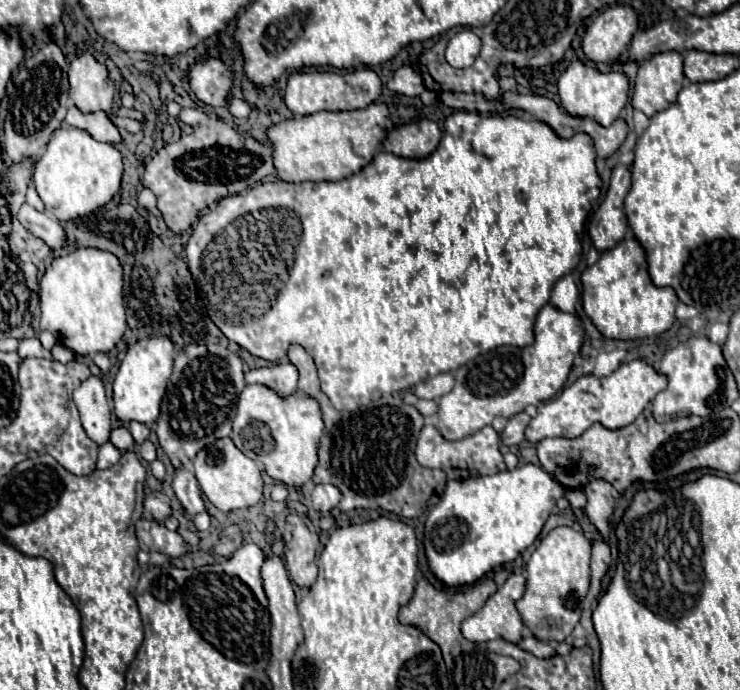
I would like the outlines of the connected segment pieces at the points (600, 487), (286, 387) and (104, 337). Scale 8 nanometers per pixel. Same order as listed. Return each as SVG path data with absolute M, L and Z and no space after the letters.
M592 481L584 487L584 493L588 497L586 503L586 515L588 519L596 525L596 529L600 531L600 535L604 537L604 541L608 543L608 533L610 533L610 517L614 513L616 507L616 497L614 497L614 489L610 483L606 481Z
M286 361L286 363L272 365L272 367L248 371L246 383L266 385L268 389L274 389L280 395L292 395L298 391L298 371L290 361Z
M76 249L70 255L54 259L50 269L44 273L40 281L40 309L42 309L40 329L50 331L58 343L68 347L76 355L90 357L96 353L110 353L122 339L124 331L128 329L120 261L112 253L100 249Z

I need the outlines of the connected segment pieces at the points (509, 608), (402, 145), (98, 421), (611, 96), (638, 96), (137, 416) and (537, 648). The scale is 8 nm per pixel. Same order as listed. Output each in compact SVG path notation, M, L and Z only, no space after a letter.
M510 573L506 583L486 601L486 605L476 615L468 617L462 623L462 635L472 643L488 643L492 639L508 639L512 643L518 643L522 639L524 623L522 623L522 617L520 617L520 613L516 609L516 601L524 595L524 591L526 591L524 577L516 575L516 573Z
M420 119L410 125L396 127L388 133L384 149L406 159L424 159L440 145L442 131L430 119Z
M92 375L72 393L72 399L80 411L82 427L88 433L88 437L96 445L104 445L106 441L110 441L110 431L112 431L110 407L106 401L106 391L102 381Z
M580 61L570 63L570 67L564 71L564 75L558 81L558 97L560 97L560 107L568 111L570 115L584 115L588 119L596 119L602 127L610 127L618 117L620 111L624 109L628 101L628 79L622 73L600 73L592 67L582 65Z
M676 51L658 53L640 63L632 91L632 107L646 117L666 109L682 89L682 55Z
M146 337L128 349L112 383L114 415L122 425L128 425L130 421L150 425L158 419L160 401L166 393L166 385L172 373L172 357L174 345L166 337Z
M524 637L520 643L518 643L524 651L528 651L528 653L532 653L532 655L536 655L536 657L552 657L554 655L554 649L550 647L550 643L544 643L544 641L540 641L540 639L536 639L536 637Z

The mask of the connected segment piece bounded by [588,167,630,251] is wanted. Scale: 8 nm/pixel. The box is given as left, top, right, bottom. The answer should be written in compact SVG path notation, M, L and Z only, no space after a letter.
M616 167L612 171L608 193L588 225L588 235L598 251L614 247L626 235L626 217L622 211L622 203L628 189L630 189L628 167Z

